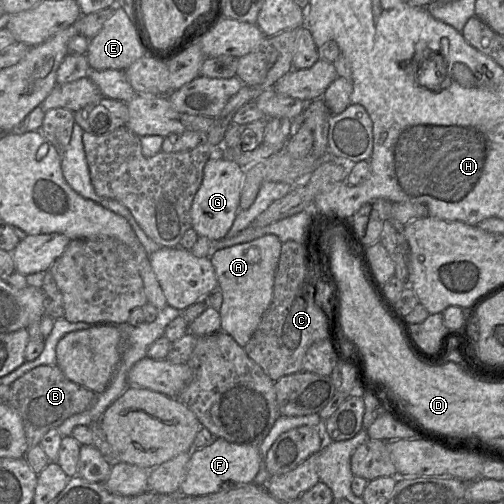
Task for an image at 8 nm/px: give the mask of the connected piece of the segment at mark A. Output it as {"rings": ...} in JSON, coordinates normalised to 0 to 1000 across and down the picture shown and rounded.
{"rings":[[[532,464],[496,480],[435,494],[417,510],[435,573],[442,581],[435,615],[438,657],[456,665],[478,688],[488,687],[540,597],[560,484],[548,466]]]}

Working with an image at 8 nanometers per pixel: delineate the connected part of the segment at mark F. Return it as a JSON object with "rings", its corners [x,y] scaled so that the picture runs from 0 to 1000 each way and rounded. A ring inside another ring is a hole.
{"rings":[[[429,869],[419,883],[379,895],[369,950],[357,968],[367,984],[407,984],[431,978],[448,964],[500,960],[520,925],[520,905],[512,885],[458,879]]]}

